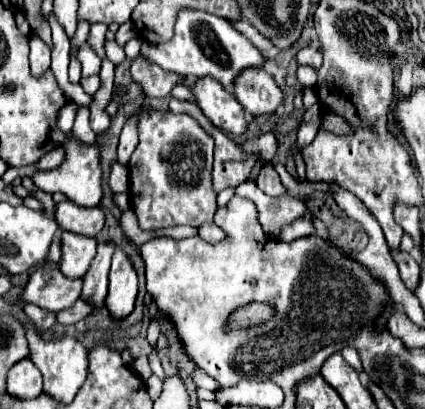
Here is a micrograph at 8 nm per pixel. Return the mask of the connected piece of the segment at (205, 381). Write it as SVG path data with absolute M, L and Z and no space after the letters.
M194 370L194 372L192 372L192 378L194 378L194 382L196 382L200 388L206 388L206 390L212 390L212 392L216 392L216 390L220 388L218 382L212 380L204 370Z

